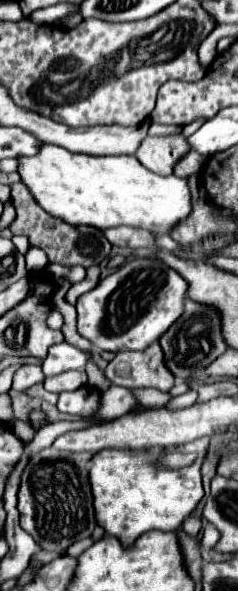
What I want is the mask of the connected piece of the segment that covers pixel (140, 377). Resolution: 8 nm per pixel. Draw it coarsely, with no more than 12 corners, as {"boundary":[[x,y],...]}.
{"boundary":[[159,342],[119,352],[105,368],[113,384],[169,392],[175,376]]}

